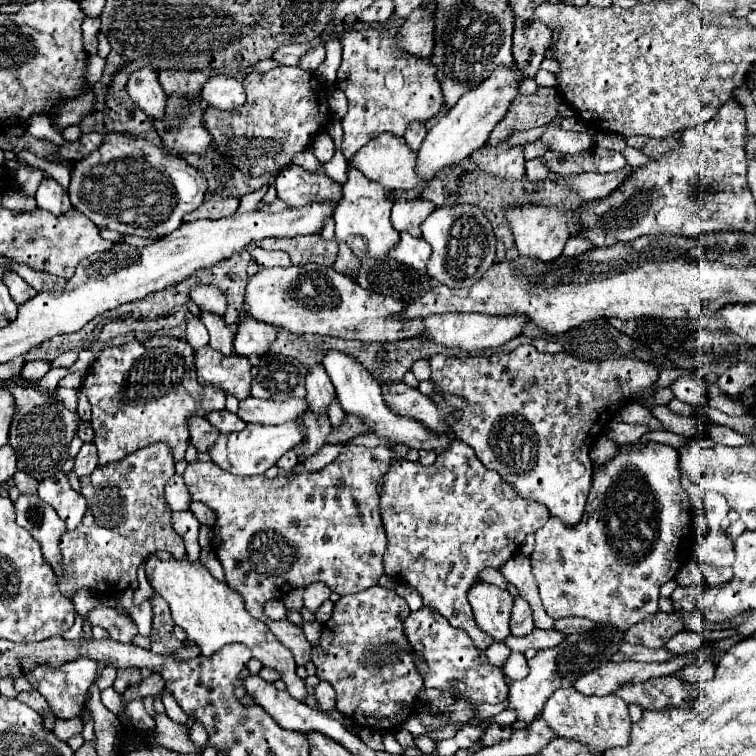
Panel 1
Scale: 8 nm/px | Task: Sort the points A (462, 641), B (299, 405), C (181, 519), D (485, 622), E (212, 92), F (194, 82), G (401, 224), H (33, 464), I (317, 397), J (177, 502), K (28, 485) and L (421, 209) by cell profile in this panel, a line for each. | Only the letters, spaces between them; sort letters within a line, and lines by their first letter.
A
B
C
D
E
F
G L
H
I
J
K

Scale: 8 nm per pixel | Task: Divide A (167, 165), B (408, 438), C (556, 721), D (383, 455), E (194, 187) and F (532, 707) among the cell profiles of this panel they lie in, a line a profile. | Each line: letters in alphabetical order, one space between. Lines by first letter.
A E
B
C
D
F

